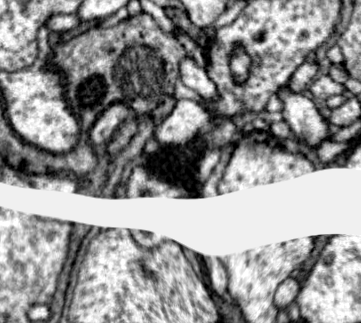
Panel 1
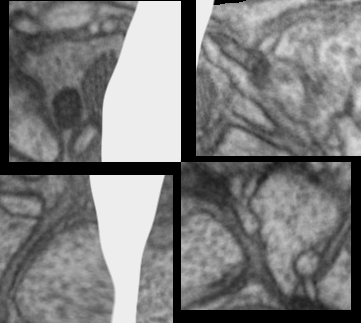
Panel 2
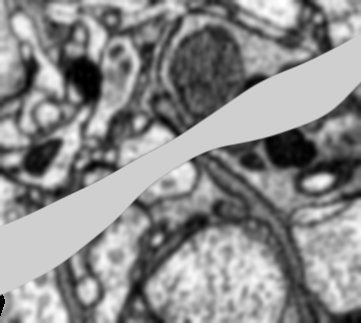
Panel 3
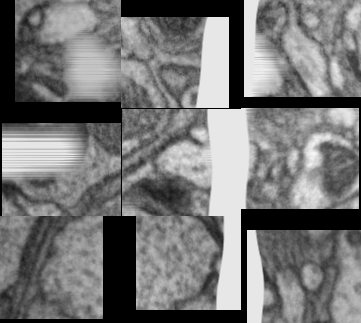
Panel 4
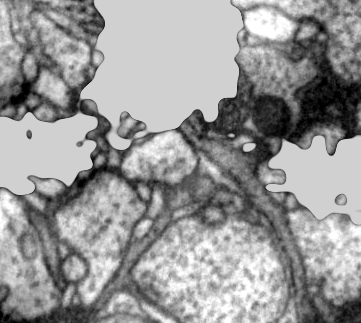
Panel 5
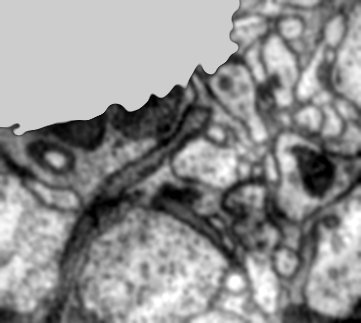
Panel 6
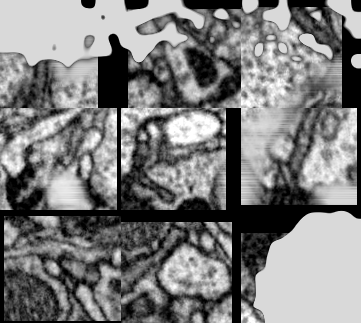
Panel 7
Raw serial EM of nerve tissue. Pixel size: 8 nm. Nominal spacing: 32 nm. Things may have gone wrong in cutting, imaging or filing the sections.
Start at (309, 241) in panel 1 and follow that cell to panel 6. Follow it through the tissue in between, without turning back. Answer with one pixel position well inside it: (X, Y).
(260, 235)

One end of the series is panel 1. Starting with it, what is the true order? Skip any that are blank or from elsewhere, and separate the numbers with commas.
1, 2, 5, 7, 3, 6, 4

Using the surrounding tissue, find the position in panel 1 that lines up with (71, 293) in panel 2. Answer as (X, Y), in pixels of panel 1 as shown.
(111, 299)

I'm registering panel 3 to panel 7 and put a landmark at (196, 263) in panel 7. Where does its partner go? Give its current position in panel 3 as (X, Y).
(150, 140)

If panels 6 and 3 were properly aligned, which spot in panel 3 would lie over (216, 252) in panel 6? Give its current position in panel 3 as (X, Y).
(155, 274)

